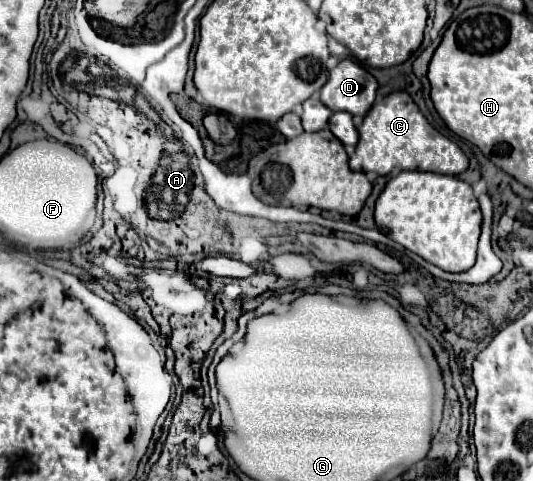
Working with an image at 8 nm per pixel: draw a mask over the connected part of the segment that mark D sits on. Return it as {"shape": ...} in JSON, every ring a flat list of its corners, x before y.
{"shape":[[353,58,341,60,321,88,321,102,331,110,345,110,353,116,365,116,375,100,377,80]]}

